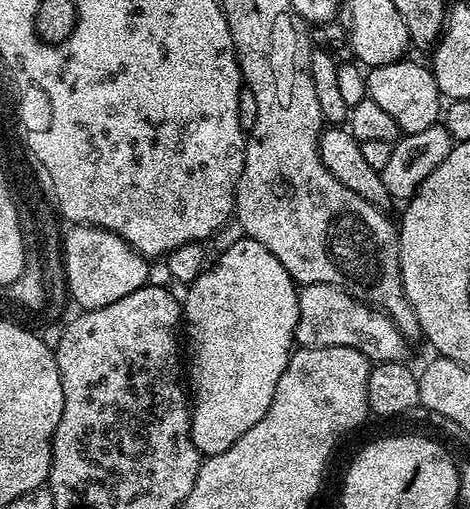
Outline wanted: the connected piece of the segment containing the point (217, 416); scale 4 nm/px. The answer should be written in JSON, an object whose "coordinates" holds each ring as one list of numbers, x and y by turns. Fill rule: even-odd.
{"coordinates":[[239,237,239,240,236,243,229,244,220,253,219,260,215,264,213,263,186,288,187,299,182,300,183,318,185,320,185,355,186,358,187,355,191,358,191,383,189,379,189,387,193,392,191,436,193,437,193,445,197,445,199,454,203,457,225,453,225,449,229,449,229,445,233,445,238,439,245,437,245,433,249,433,249,429,253,429,253,425,257,425,257,421,261,421,261,417,265,417,265,413,273,401,277,381,281,381,281,373,285,373,287,363,291,359,293,344,296,342,295,326,298,323,299,291,297,284,289,277,285,265,281,265,281,261,277,261,277,257,273,257,273,253,269,253,269,249,265,249,265,245,246,237]]}

